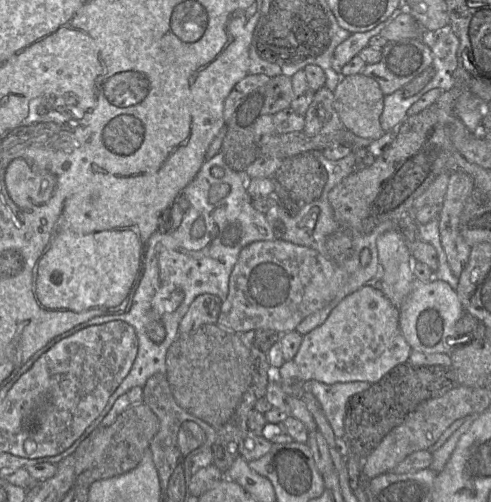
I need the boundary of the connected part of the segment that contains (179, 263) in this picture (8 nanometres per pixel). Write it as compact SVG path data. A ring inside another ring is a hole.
M217 153L207 159L196 177L182 190L190 206L184 211L180 226L172 233L156 231L149 239L144 257L141 280L133 297L132 306L124 314L111 314L93 317L63 333L63 338L91 325L110 321L125 321L130 324L138 339L138 352L128 375L109 398L102 416L106 416L115 401L133 387L143 387L147 380L157 373L166 375L166 354L168 348L179 335L179 325L194 299L205 293L217 295L222 301L229 291L229 278L241 250L255 241L276 239L276 230L269 224L265 214L257 211L251 204L252 199L246 190L246 174L236 172L225 163L223 154ZM218 166L224 169L222 178L215 178L211 169ZM216 184L230 186L229 194L217 203L209 201L209 189ZM181 288L184 298L173 311L166 312L166 304L174 290ZM160 320L166 329L166 338L162 343L153 342L147 335L147 324Z

